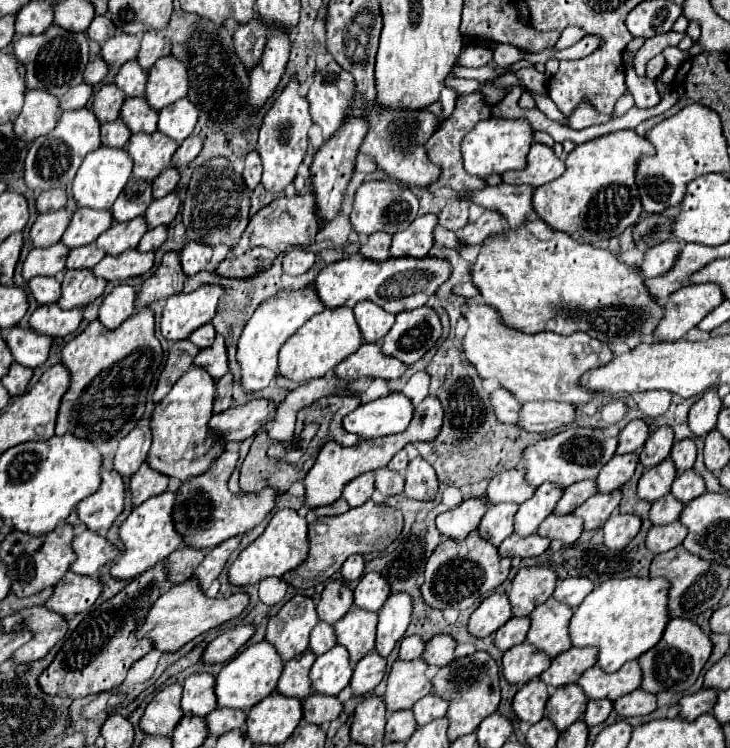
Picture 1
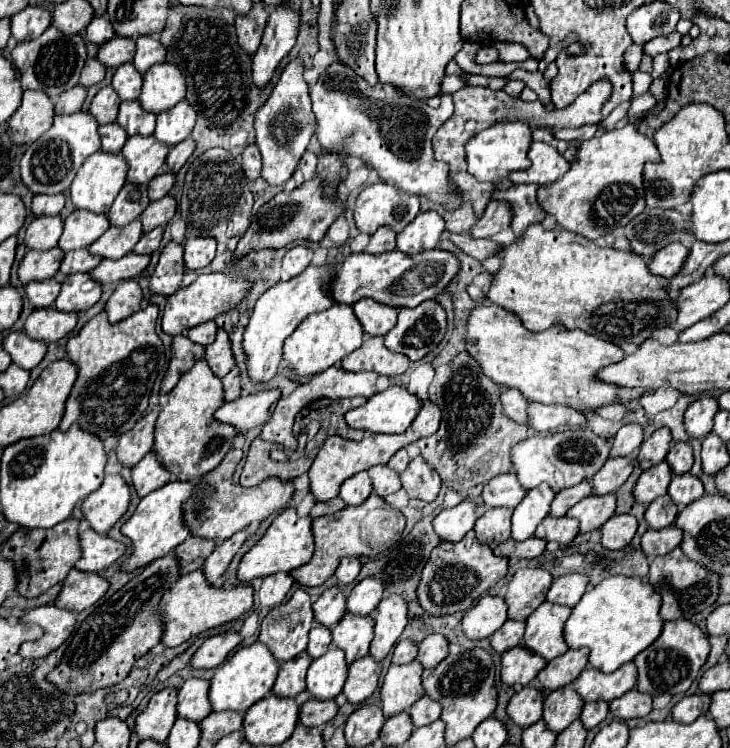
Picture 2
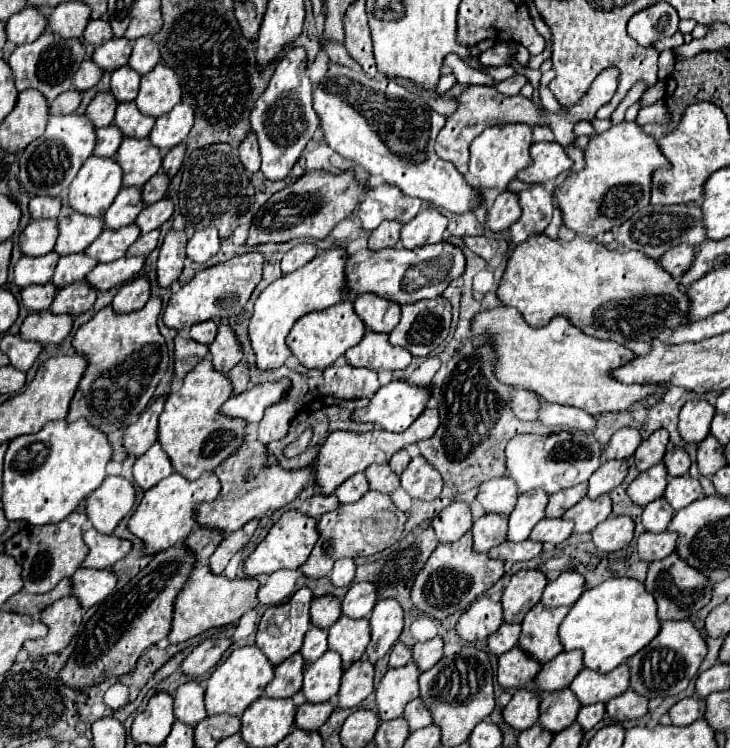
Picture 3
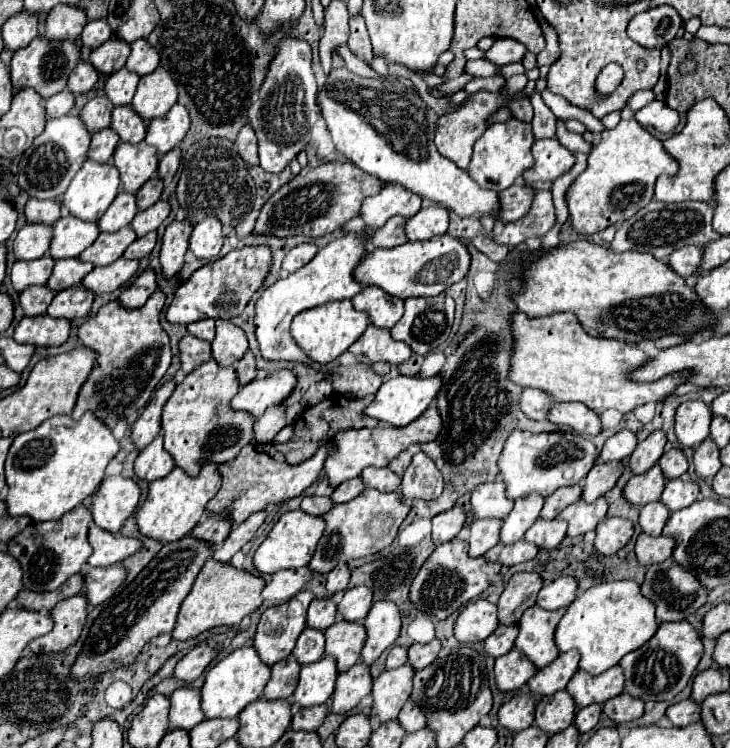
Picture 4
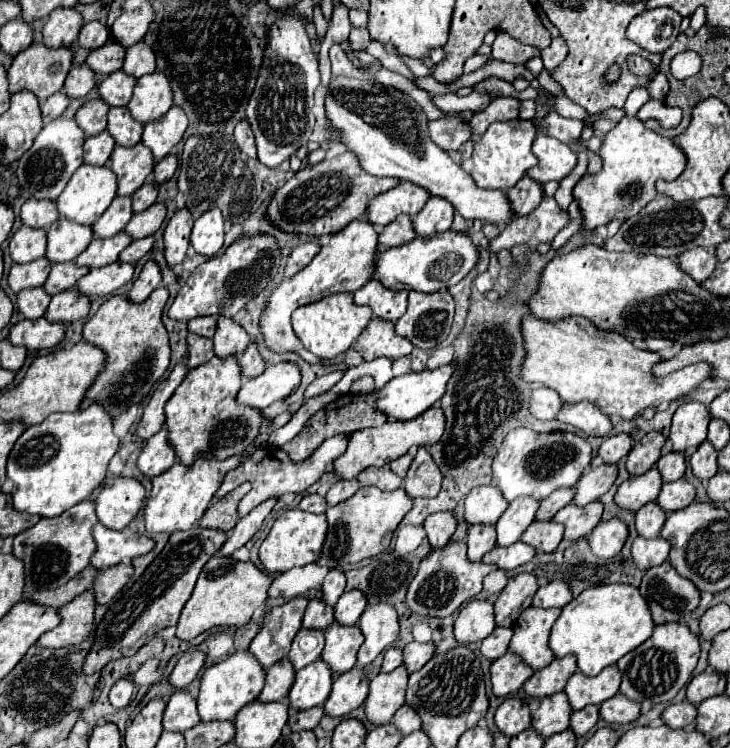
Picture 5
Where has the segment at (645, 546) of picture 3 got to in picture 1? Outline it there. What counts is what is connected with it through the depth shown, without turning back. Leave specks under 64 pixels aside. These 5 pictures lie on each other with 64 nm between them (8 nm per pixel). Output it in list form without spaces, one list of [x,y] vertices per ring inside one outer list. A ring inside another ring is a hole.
[[[672,522],[672,524],[666,524],[666,526],[652,526],[648,536],[646,536],[646,548],[652,554],[668,552],[668,550],[682,544],[686,532],[688,530],[680,522]]]

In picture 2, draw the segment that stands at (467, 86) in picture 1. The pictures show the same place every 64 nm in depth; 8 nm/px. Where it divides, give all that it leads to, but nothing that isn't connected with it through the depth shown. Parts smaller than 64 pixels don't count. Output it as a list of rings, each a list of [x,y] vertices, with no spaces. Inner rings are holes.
[[[446,75],[441,84],[441,93],[453,94],[465,87],[466,83],[457,75]]]

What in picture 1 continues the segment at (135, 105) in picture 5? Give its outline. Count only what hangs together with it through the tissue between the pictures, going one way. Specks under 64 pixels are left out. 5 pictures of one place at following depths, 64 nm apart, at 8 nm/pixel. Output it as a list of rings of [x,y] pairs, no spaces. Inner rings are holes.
[[[160,58],[148,72],[146,100],[156,112],[188,94],[188,72],[180,60]]]

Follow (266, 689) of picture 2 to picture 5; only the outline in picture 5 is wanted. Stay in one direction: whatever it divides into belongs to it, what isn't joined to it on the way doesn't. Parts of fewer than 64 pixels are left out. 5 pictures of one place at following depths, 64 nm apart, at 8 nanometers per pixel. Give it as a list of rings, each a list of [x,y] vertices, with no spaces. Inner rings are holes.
[[[236,652],[226,660],[204,670],[200,680],[200,694],[198,694],[198,714],[204,722],[234,720],[236,712],[242,706],[256,700],[262,686],[264,686],[264,670],[254,660],[254,656],[250,656],[250,652]]]

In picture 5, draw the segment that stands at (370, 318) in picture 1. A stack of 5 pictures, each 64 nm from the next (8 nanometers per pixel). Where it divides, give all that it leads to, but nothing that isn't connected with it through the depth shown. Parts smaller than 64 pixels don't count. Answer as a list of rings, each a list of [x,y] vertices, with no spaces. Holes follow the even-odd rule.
[[[372,278],[360,290],[354,292],[354,302],[370,306],[374,316],[394,322],[406,312],[408,292],[392,292],[380,280]]]

